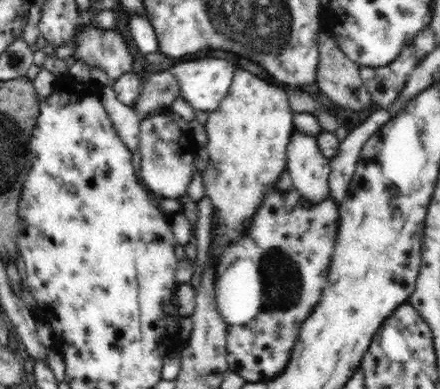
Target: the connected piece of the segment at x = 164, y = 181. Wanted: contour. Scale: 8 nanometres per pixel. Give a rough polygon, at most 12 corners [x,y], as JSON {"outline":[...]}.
{"outline":[[173,117],[141,119],[140,178],[176,199],[197,170],[195,146]]}

